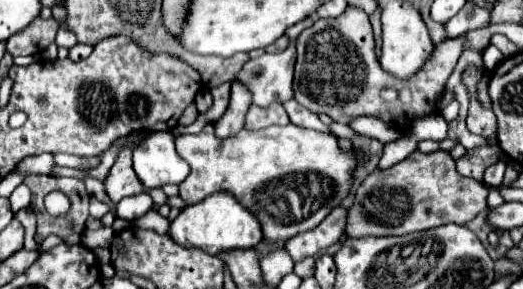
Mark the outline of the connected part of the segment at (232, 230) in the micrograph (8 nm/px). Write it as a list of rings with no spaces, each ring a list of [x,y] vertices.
[[[213,194],[199,204],[187,206],[171,222],[169,236],[173,242],[185,248],[199,248],[207,254],[221,254],[229,250],[251,250],[261,242],[261,230],[257,218],[251,216],[231,194]]]

